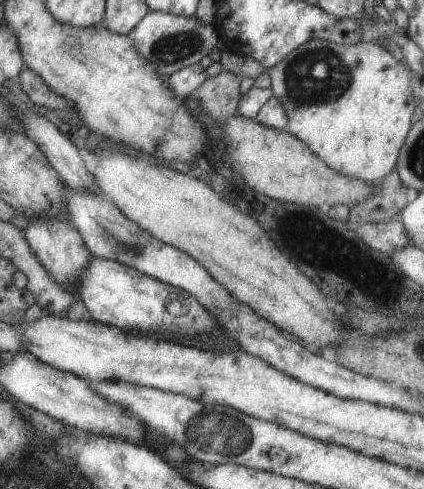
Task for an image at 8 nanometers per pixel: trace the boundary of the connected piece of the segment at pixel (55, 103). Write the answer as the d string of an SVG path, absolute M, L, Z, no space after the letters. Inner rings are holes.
M23 68L23 72L19 74L19 80L21 80L23 92L27 94L27 98L29 98L33 104L43 106L43 108L49 110L49 112L51 112L51 110L73 108L73 104L71 104L67 98L55 94L55 92L37 76L37 74L29 72L27 68Z

